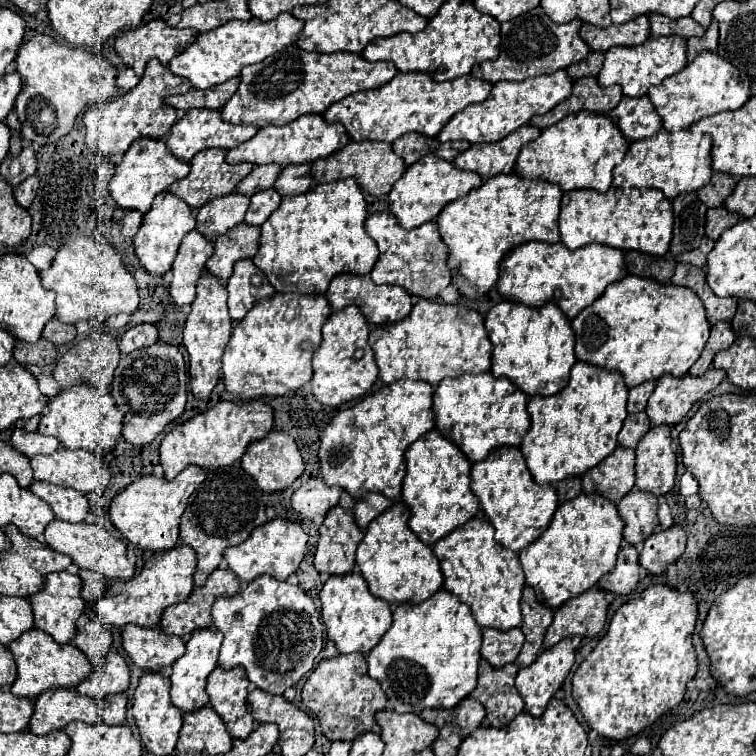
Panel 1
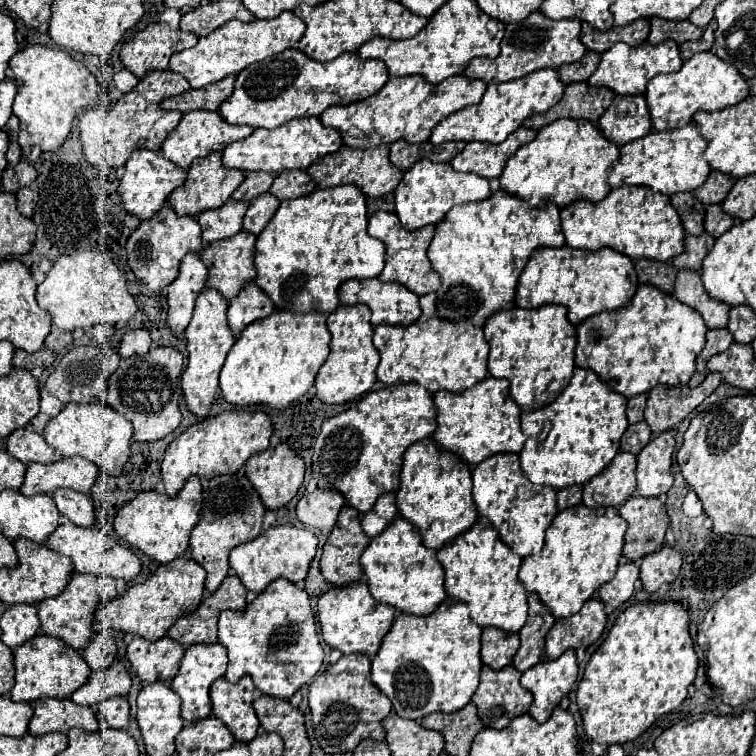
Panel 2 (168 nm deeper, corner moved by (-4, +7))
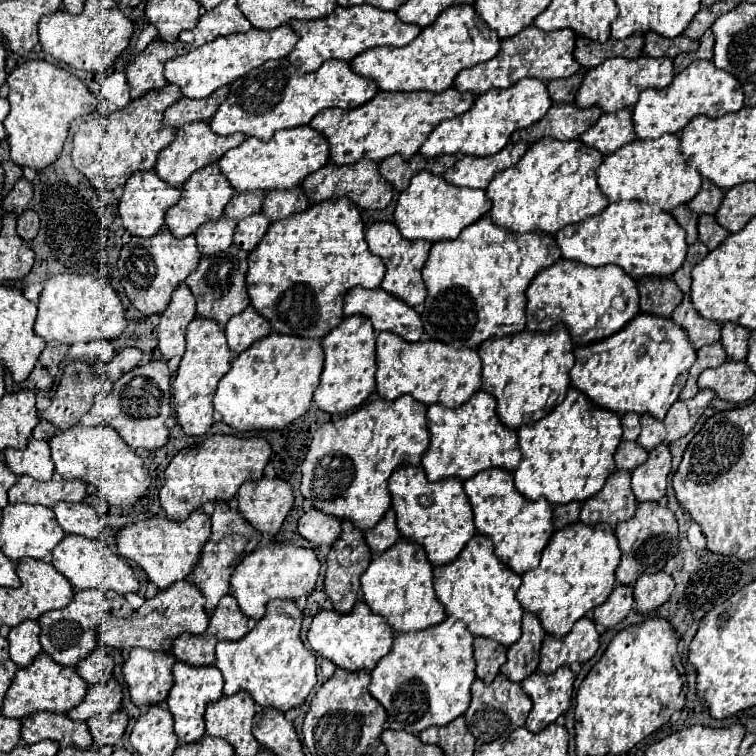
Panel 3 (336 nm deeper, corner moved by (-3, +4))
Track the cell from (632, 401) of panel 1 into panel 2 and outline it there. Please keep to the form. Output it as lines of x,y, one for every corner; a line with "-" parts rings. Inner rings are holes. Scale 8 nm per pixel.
631,396
631,398
629,398
629,404
627,404
629,424
635,424
635,422
639,422
639,420
643,418
645,402
647,402
647,396

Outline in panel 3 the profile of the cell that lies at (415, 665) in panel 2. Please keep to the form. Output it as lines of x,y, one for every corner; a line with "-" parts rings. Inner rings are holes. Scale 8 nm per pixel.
446,617
444,623
428,627
416,633
398,633
392,649
386,657
380,659
376,669
370,673
372,683
368,687
370,695
386,709
388,727
394,731
408,731
420,735
424,729
432,725
446,725
460,717
470,703
470,685
476,679
474,673
474,649
472,649
472,633
466,631
464,623
454,617

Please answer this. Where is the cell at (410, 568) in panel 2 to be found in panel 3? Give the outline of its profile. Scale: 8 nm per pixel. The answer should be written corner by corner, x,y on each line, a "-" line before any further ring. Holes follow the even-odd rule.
400,539
388,551
376,555
362,575
362,601
372,609
372,613
382,615
394,633
412,633
428,629
446,619
442,603
436,599
432,587
434,567
426,559
424,547

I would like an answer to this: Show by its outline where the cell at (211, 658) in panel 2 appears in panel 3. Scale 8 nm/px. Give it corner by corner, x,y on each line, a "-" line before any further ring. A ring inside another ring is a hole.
180,661
174,663
172,675
174,675
174,687
170,689
166,703
168,703
168,711
174,717
174,733
178,735
182,745
196,743
204,735
204,711
206,711
208,703
214,703
222,697
224,679
214,665
192,667
192,665
180,663

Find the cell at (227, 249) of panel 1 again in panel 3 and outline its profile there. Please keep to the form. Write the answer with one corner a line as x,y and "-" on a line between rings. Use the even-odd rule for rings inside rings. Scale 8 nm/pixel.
236,245
218,255
200,259
198,269
186,279
186,285
196,297
196,315
202,319
214,319
220,323
220,327
224,327
230,317
242,313
250,305
246,293
246,269
248,269
248,253
240,251

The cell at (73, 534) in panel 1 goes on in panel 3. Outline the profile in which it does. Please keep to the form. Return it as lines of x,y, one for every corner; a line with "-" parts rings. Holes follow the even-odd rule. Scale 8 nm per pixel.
66,535
52,551
52,565
56,567
56,571
66,575
68,583
74,589
100,589
104,593
116,591
118,595
138,591
138,579
134,577
132,567
122,557
108,551
108,547
96,539
86,539
80,535

